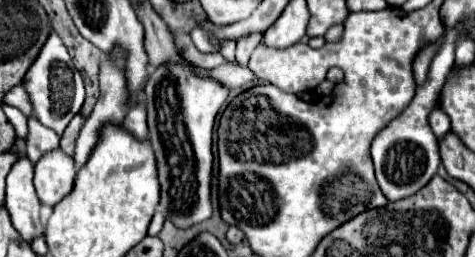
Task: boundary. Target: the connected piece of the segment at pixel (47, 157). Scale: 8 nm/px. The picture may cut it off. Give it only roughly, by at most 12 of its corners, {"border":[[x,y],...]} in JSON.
{"border":[[60,147],[42,155],[34,187],[54,207],[72,191],[74,159]]}

